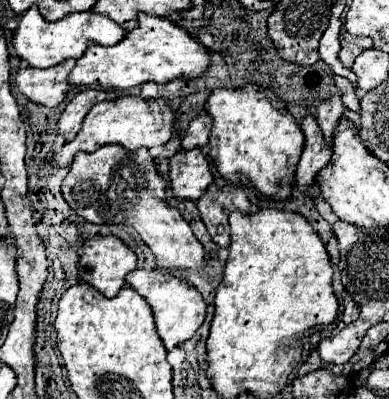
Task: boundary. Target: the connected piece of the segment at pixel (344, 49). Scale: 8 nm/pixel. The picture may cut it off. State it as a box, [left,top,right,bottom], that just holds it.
[339,29,373,67]

